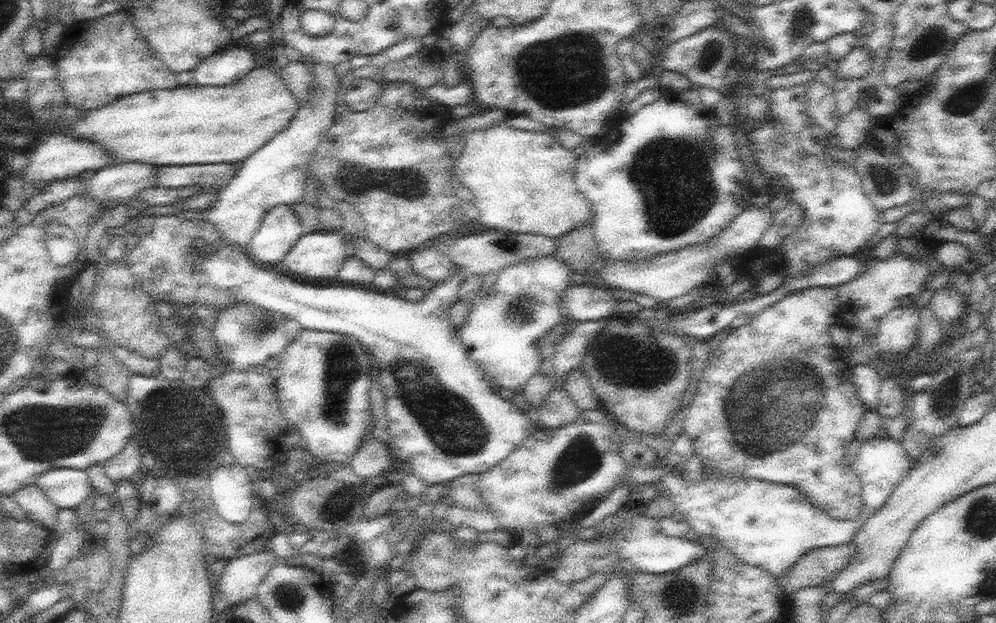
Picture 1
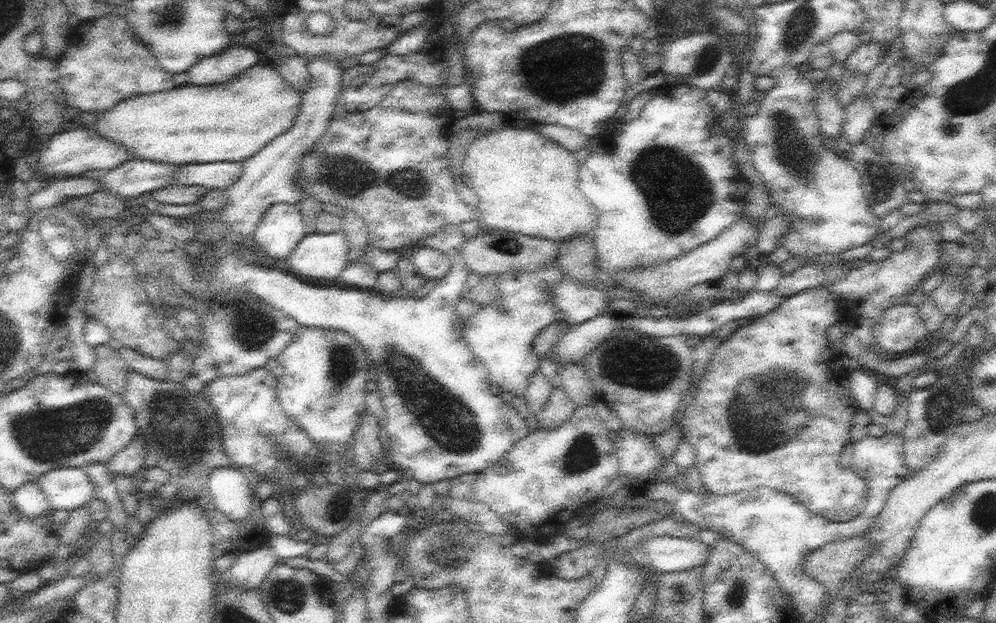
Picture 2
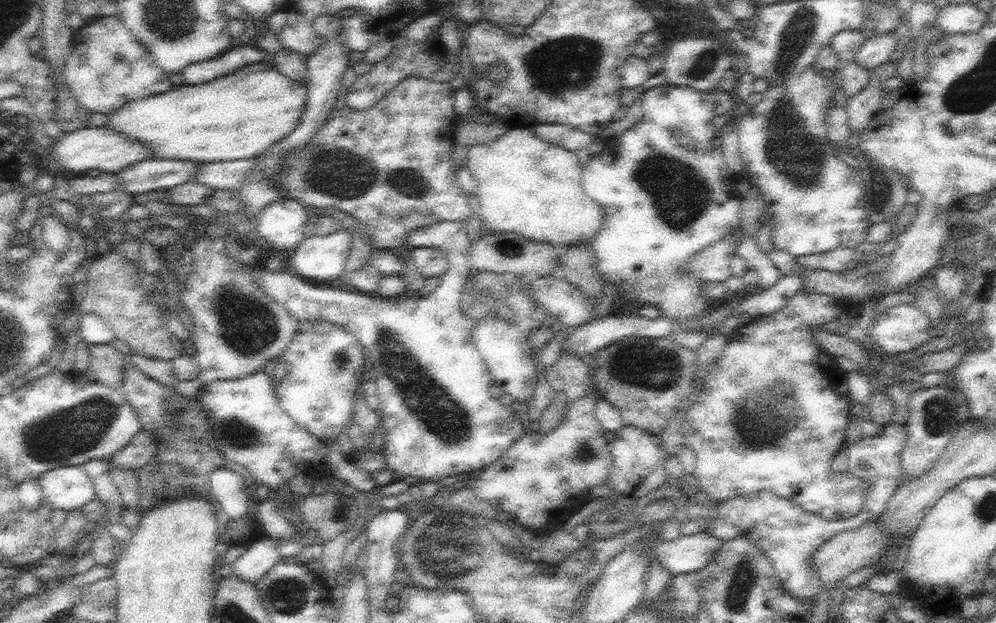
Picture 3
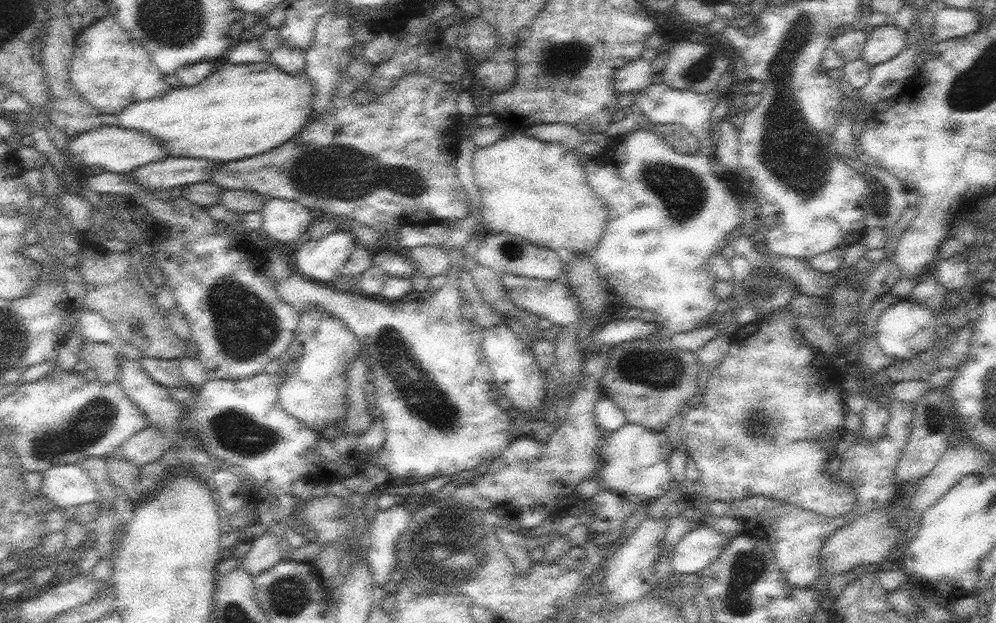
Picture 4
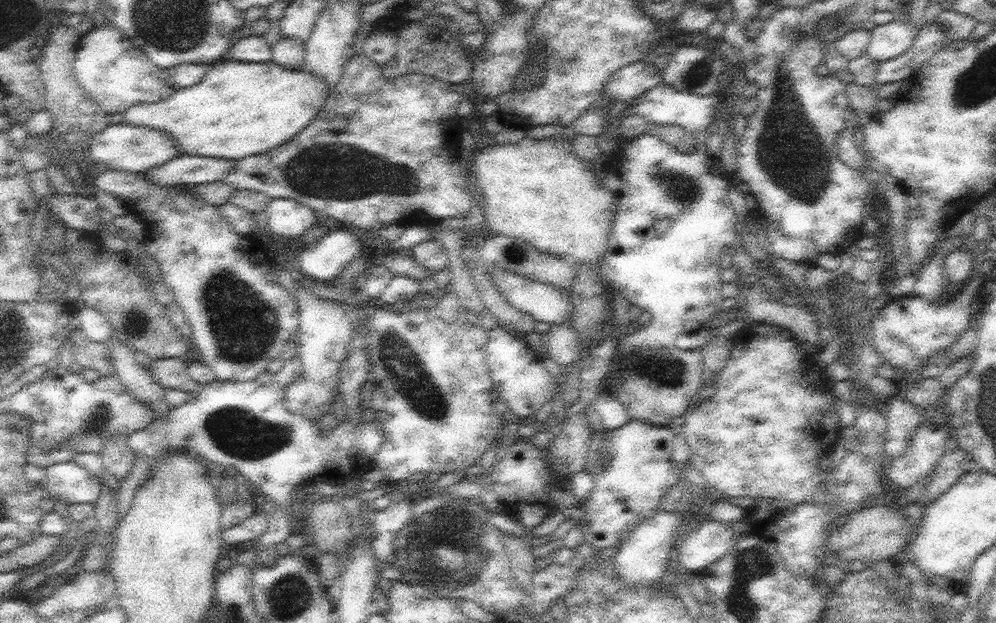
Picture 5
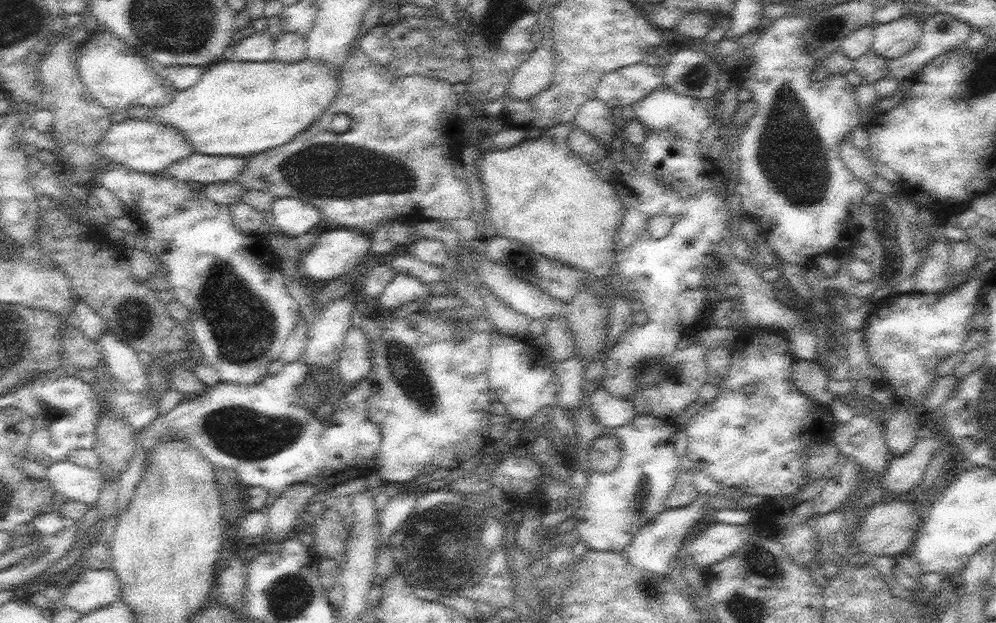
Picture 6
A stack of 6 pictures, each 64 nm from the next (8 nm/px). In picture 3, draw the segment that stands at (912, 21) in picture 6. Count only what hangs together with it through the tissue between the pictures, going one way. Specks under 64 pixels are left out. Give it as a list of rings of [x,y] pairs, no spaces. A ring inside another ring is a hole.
[[[886,32],[886,34],[875,34],[864,41],[864,44],[856,51],[854,60],[865,66],[872,73],[880,65],[888,62],[890,56],[895,51],[898,43],[896,32]]]

